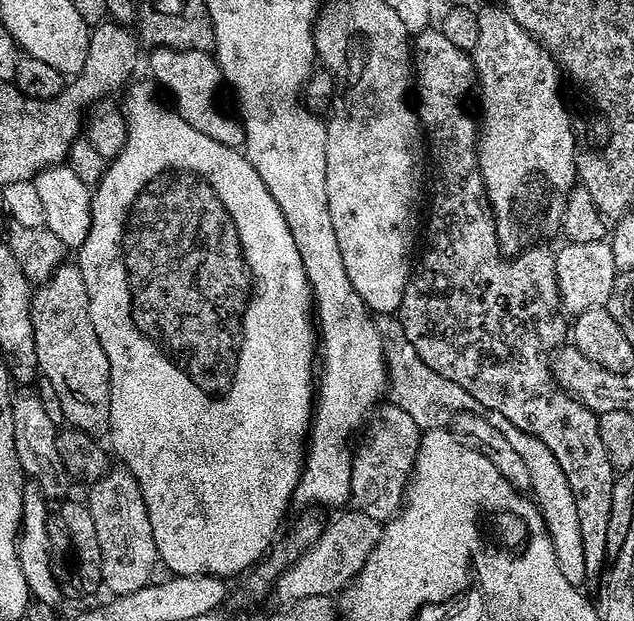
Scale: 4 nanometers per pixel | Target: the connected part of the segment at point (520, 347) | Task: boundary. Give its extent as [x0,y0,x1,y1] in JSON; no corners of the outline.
[398,27,618,577]

